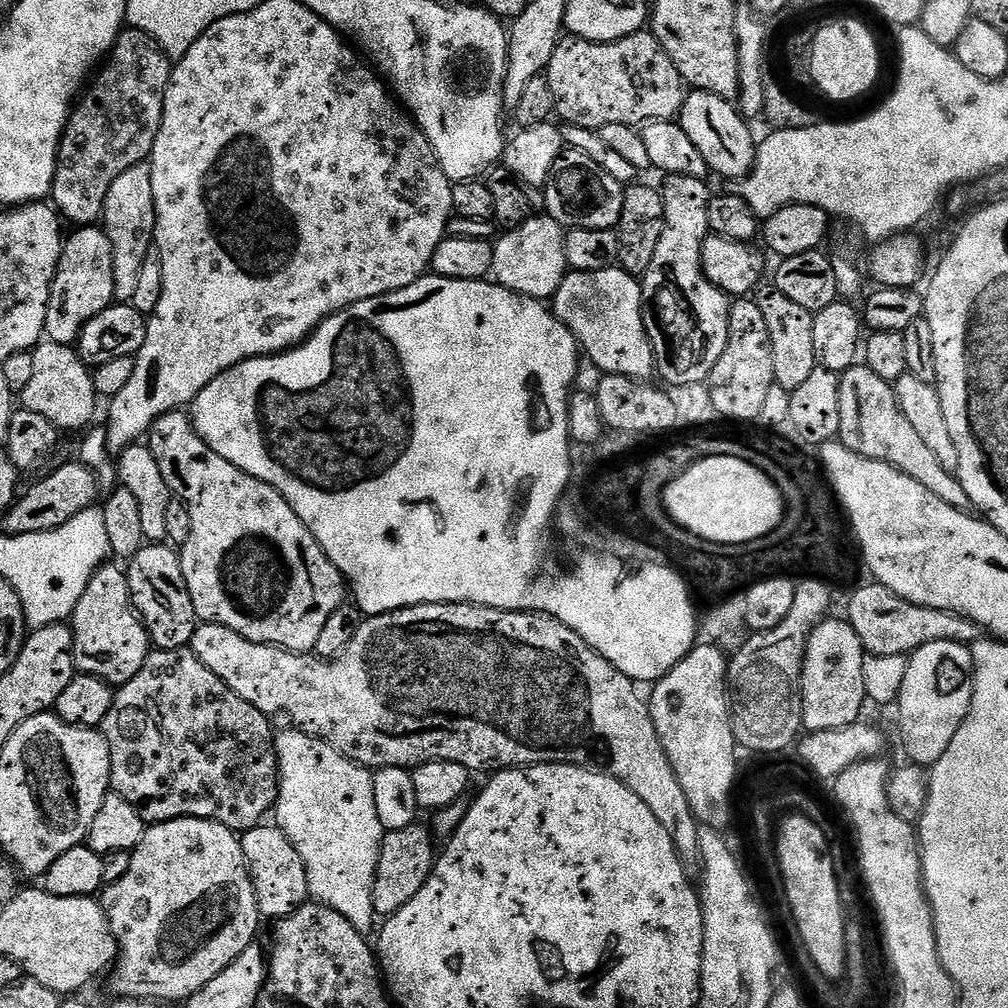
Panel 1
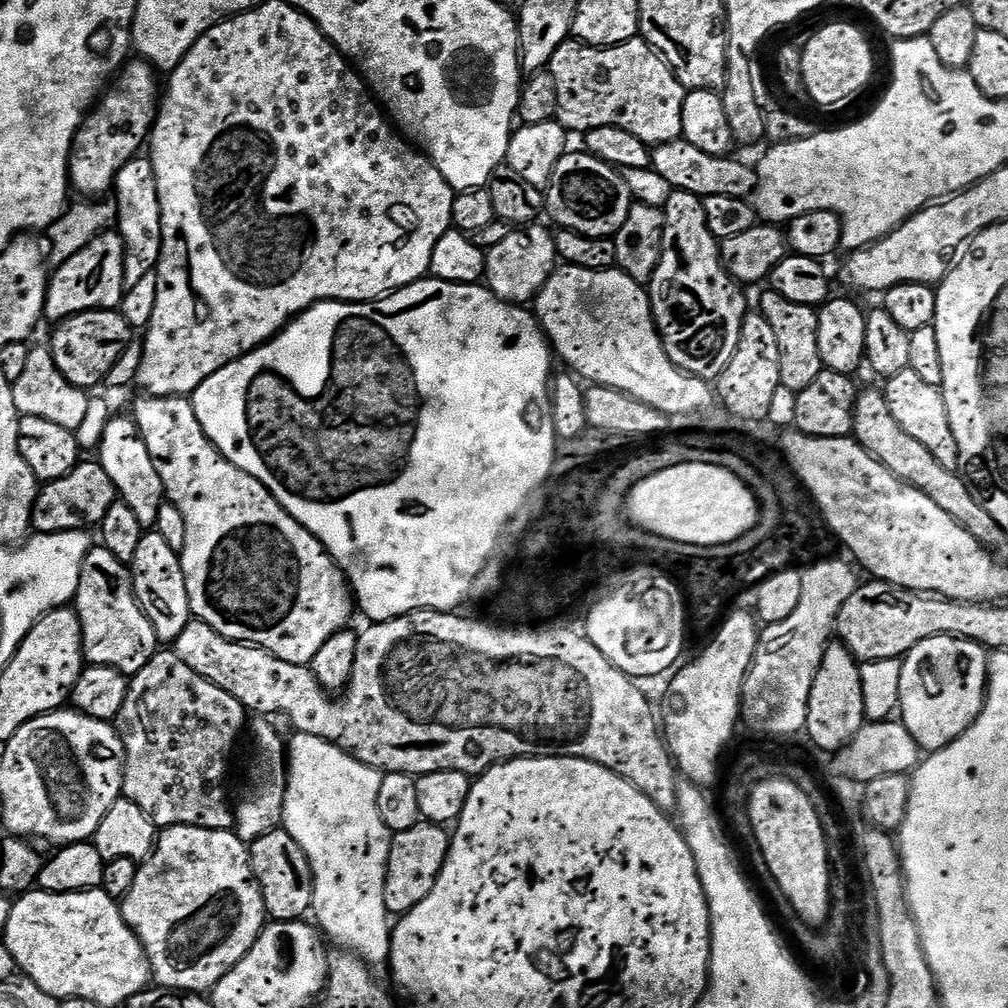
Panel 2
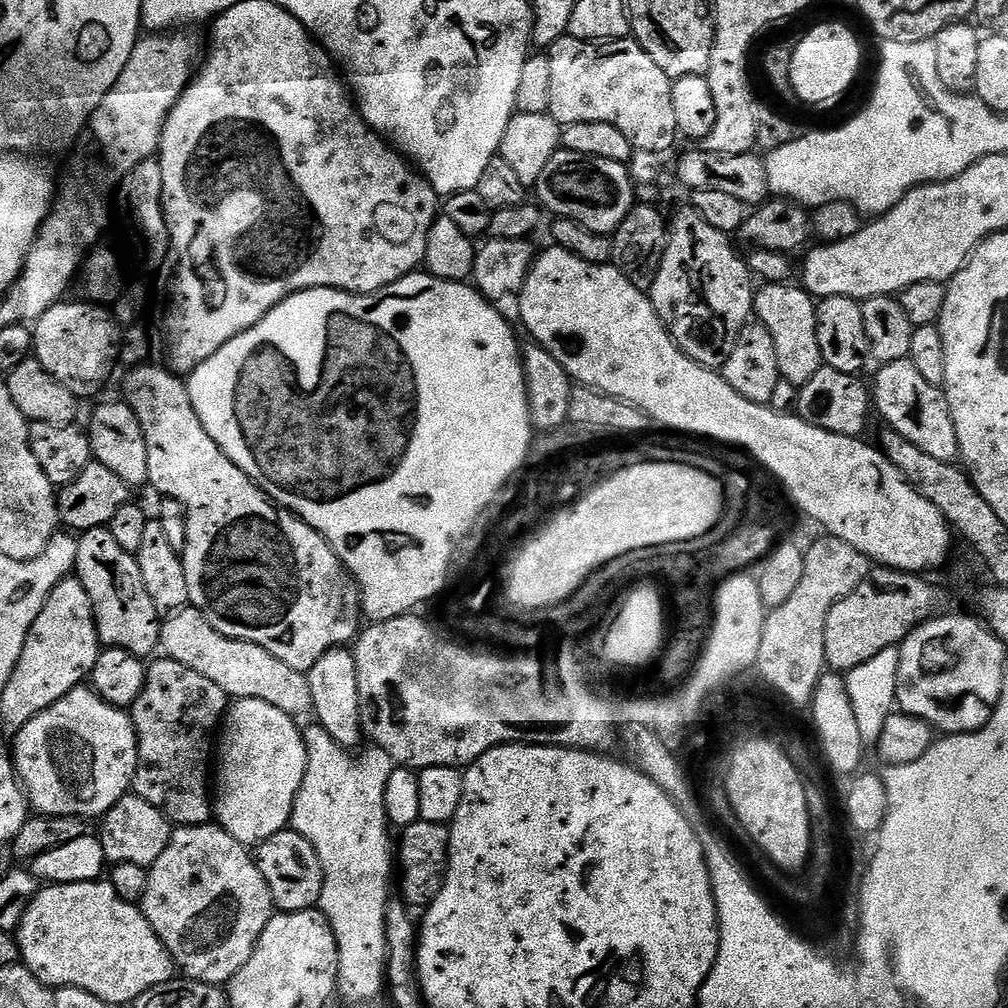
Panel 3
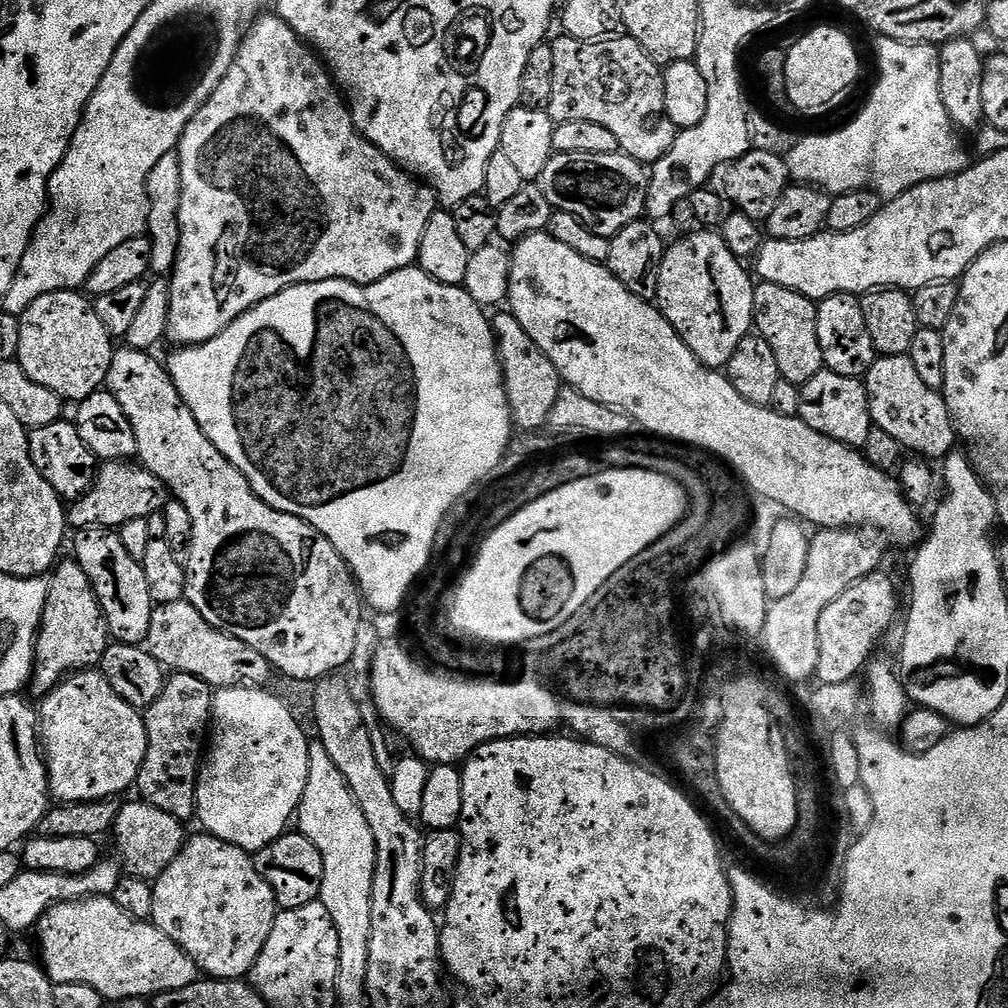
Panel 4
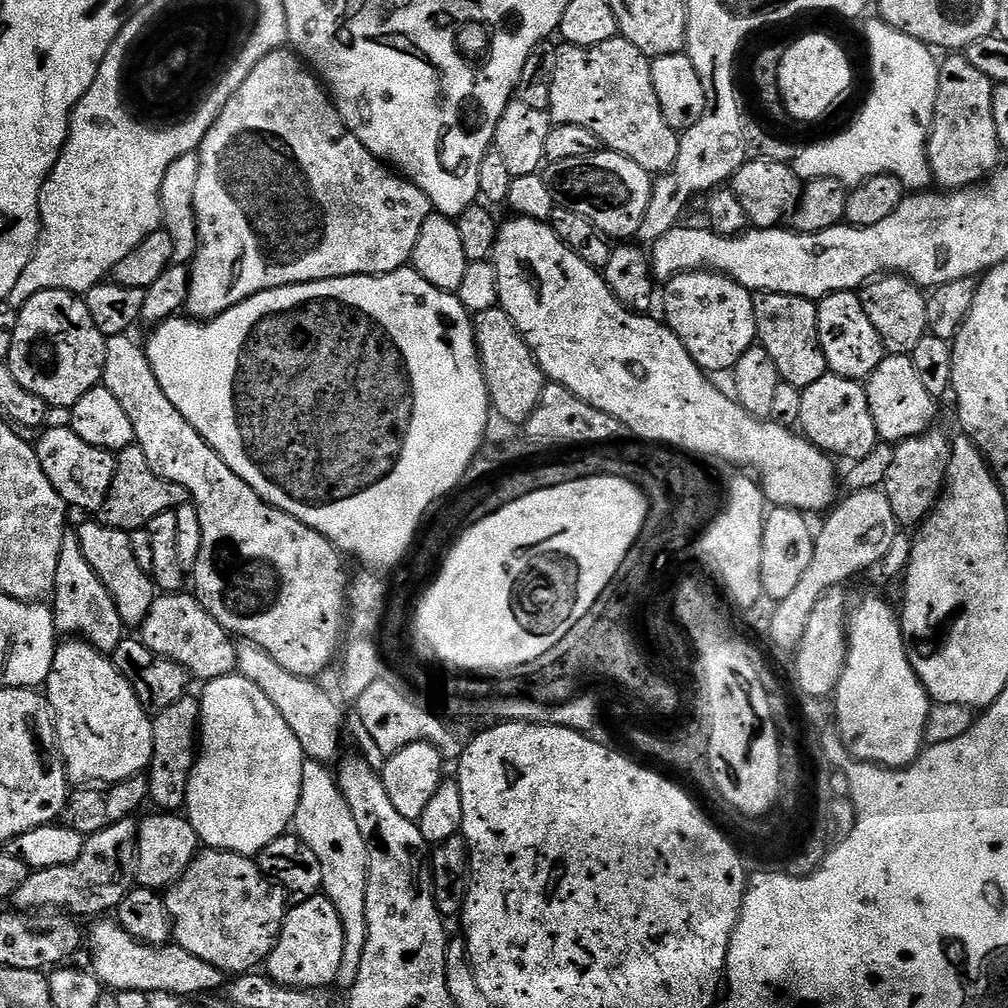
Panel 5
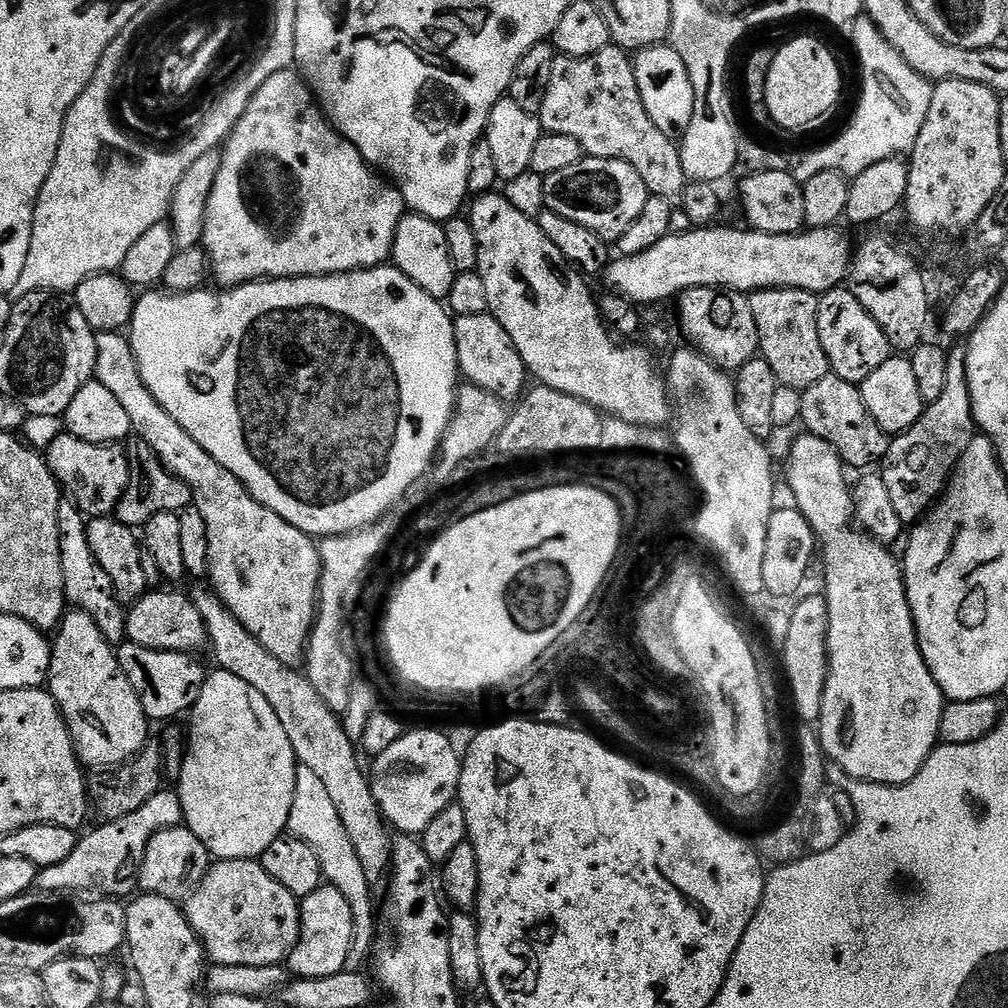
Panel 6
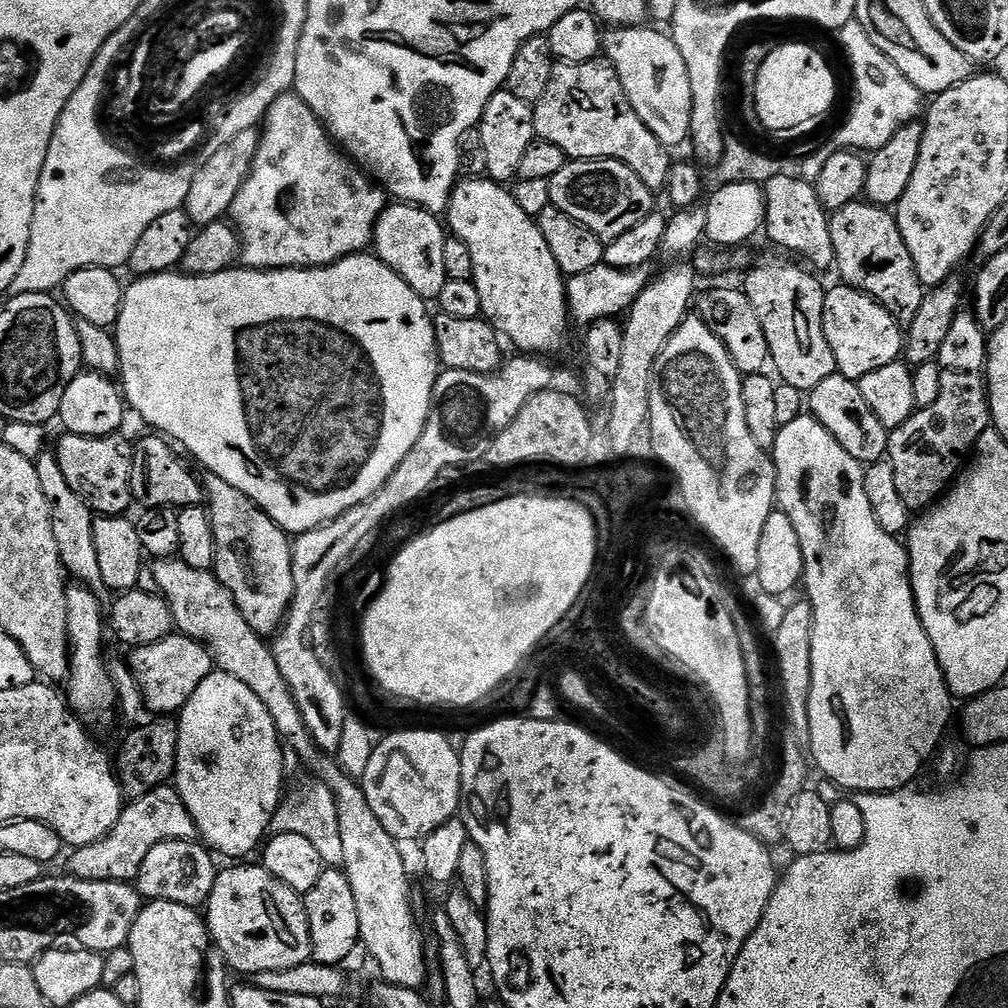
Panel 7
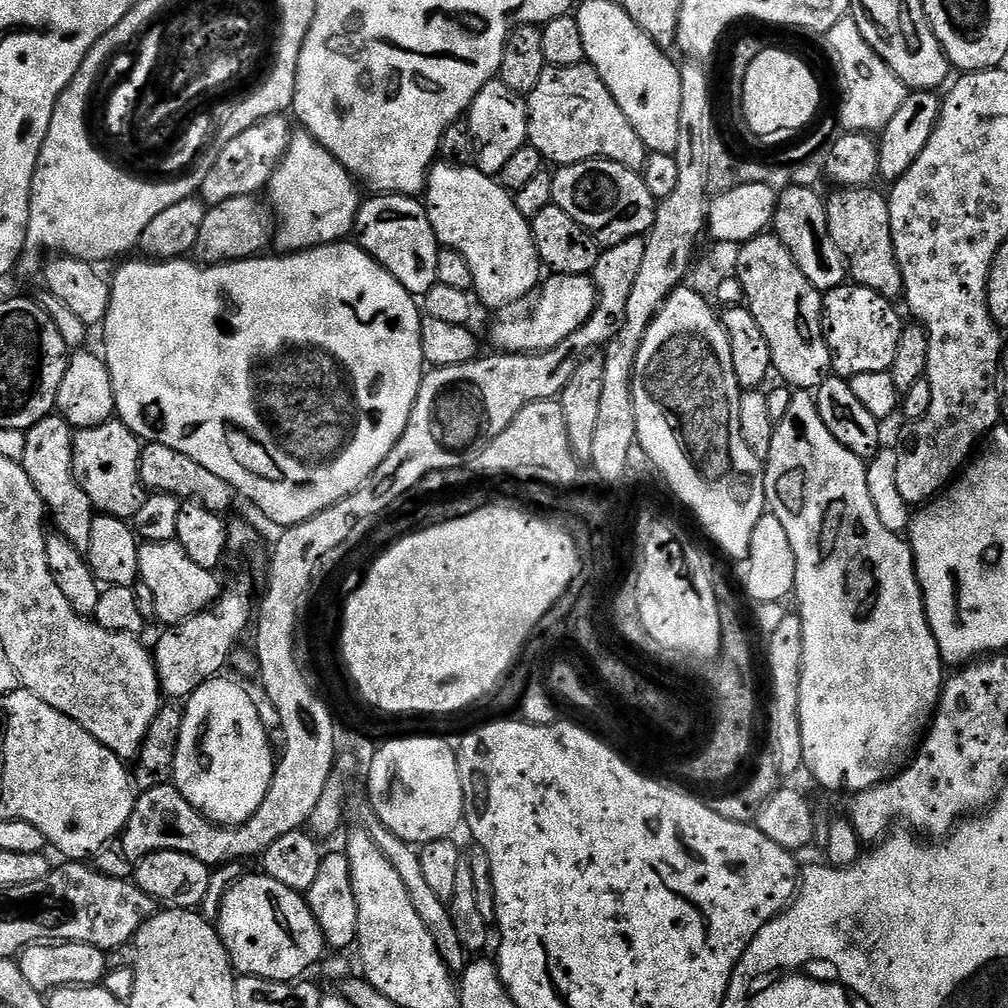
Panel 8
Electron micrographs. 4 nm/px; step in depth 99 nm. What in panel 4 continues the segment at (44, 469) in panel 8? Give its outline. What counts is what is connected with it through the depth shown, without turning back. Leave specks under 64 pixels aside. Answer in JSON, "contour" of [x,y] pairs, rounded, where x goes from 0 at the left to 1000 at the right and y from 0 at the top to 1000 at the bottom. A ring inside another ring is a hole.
{"contour":[[[74,554],[61,555],[48,575],[46,601],[36,629],[36,657],[32,665],[30,687],[37,692],[51,688],[68,671],[91,665],[98,660],[109,638],[107,618],[101,601],[85,573],[85,565]]]}

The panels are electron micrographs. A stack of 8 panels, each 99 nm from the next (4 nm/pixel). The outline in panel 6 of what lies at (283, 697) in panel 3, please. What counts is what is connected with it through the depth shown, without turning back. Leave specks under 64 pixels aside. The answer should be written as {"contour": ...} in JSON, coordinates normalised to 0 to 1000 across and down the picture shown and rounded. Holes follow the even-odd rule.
{"contour":[[[148,585],[126,604],[125,610],[126,634],[137,641],[145,641],[149,645],[194,649],[198,642],[201,644],[206,638],[200,611],[196,609],[189,590]]]}

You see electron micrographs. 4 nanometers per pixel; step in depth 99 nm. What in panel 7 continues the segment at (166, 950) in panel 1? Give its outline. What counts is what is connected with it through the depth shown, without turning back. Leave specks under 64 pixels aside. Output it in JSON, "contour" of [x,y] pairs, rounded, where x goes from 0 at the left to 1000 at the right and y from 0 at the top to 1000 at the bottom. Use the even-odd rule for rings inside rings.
{"contour":[[[250,855],[215,865],[212,883],[208,883],[204,916],[215,944],[231,965],[247,964],[250,970],[266,962],[288,962],[307,955],[310,936],[299,886],[280,879],[257,856],[246,856]]]}

